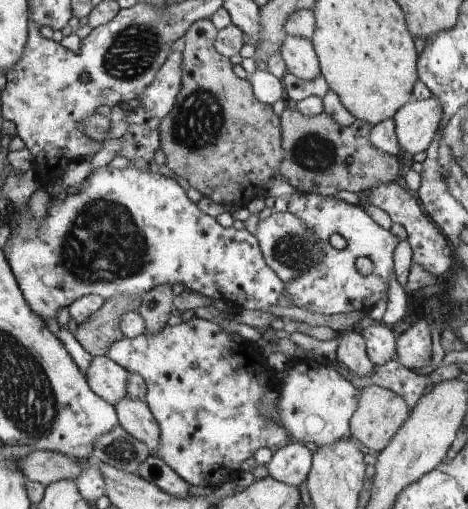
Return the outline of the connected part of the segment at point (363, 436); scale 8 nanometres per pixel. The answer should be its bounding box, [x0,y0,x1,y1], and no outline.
[349,385,408,451]

